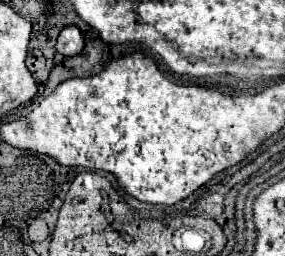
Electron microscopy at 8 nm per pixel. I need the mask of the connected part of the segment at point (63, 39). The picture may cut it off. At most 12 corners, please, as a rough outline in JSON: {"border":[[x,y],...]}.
{"border":[[76,25],[64,27],[56,51],[64,57],[84,49],[84,37]]}

